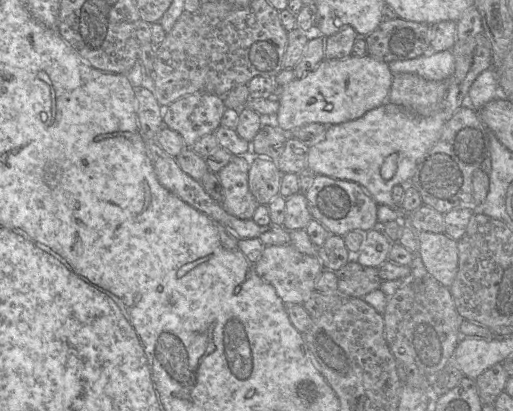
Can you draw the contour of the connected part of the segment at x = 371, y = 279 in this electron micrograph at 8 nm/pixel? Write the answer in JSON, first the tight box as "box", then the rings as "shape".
{"box":[336,260,382,298],"shape":[[[349,260],[336,273],[338,291],[347,298],[363,298],[368,293],[380,289],[382,280],[376,267],[360,265]]]}

